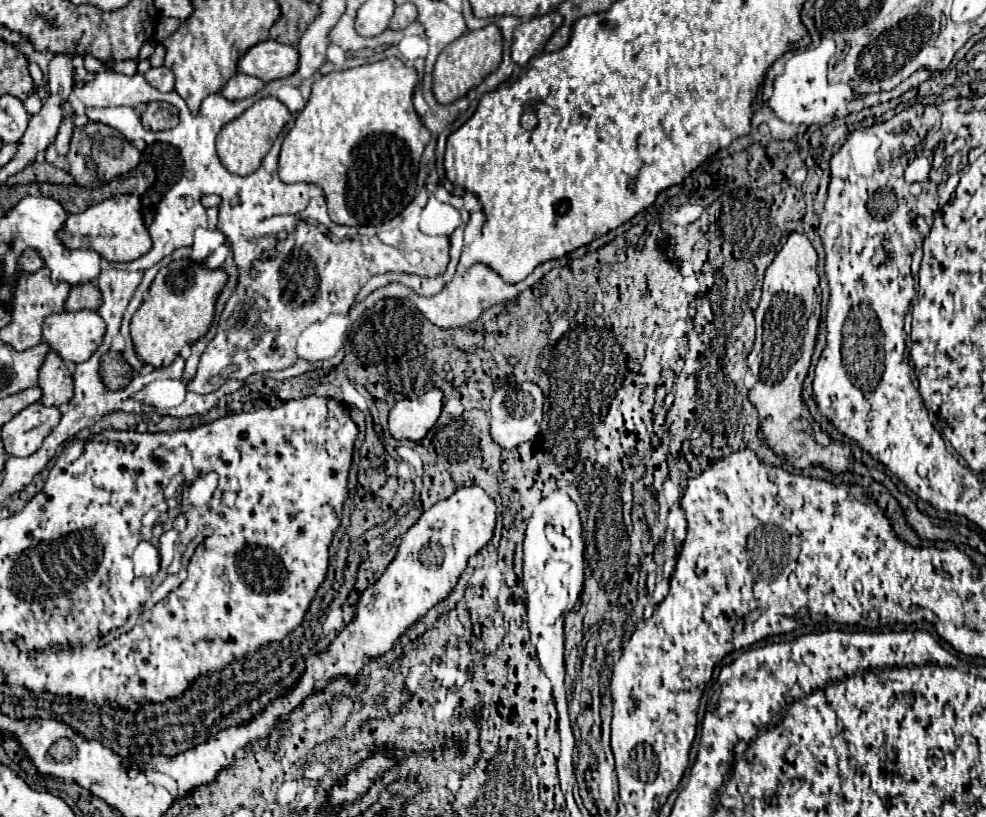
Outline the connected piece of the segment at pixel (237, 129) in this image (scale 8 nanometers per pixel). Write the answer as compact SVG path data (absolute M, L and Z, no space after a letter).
M261 98L257 100L249 110L245 110L239 118L235 118L233 122L225 124L217 136L217 154L221 158L221 164L239 176L249 176L253 174L263 158L267 156L267 152L271 150L275 138L279 136L279 132L283 130L283 126L289 122L291 112L287 110L287 106L279 100L279 98Z

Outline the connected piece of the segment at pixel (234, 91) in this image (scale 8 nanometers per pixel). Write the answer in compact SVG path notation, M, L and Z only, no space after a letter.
M235 74L227 86L221 90L221 94L229 100L241 100L241 98L247 98L247 96L253 96L255 92L263 90L265 82L259 80L259 78L253 78L253 76L247 76L247 74Z

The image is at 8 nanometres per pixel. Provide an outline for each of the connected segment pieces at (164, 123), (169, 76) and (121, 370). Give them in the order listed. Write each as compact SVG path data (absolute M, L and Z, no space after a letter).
M151 102L141 116L145 130L169 130L179 124L179 110L167 102Z
M159 66L159 68L149 68L145 72L145 80L157 88L159 92L171 92L173 90L173 84L175 84L175 78L173 78L173 72L165 66Z
M107 352L101 358L101 376L109 390L121 390L131 382L131 366L121 352Z

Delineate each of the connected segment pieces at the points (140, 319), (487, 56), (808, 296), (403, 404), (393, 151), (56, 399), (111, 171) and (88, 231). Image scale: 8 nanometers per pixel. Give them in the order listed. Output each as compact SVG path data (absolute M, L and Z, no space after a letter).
M173 260L163 266L155 276L141 308L135 312L131 320L131 338L135 344L137 356L155 368L169 366L181 352L185 344L197 342L213 324L215 302L227 284L225 270L211 270L207 266L199 266L199 262Z
M489 24L481 30L471 30L451 42L437 58L433 70L433 92L439 104L451 104L463 98L471 88L479 86L485 76L497 70L503 54L503 34L495 24Z
M795 232L767 266L763 296L755 310L755 344L747 358L747 366L755 376L747 398L759 412L759 438L763 438L779 458L795 470L823 466L833 474L841 474L853 470L851 450L821 432L801 400L801 386L811 364L819 328L819 322L815 322L815 310L821 310L817 262L818 255L810 240Z
M433 388L417 398L399 400L389 412L389 432L395 440L421 440L433 428L443 408L443 392Z
M395 56L321 76L313 84L307 106L283 140L279 178L287 184L309 182L321 186L325 190L329 216L335 224L379 226L399 216L415 198L419 160L431 138L431 132L423 126L413 106L417 80L417 70L413 66L405 66Z
M53 350L47 354L43 362L43 368L39 374L39 388L43 390L41 402L45 406L61 406L71 400L71 394L73 394L71 370Z
M89 122L85 126L77 126L73 130L69 144L71 144L71 148L65 156L65 162L67 162L65 170L83 188L103 186L111 180L115 180L117 176L131 172L141 160L141 152L131 142L127 142L125 138L121 138L121 134L117 130L113 130L101 122Z
M121 194L107 198L101 204L89 206L81 214L71 214L61 230L61 240L65 246L95 250L109 262L131 262L147 250L151 250L151 236L141 214L141 200L135 194Z

